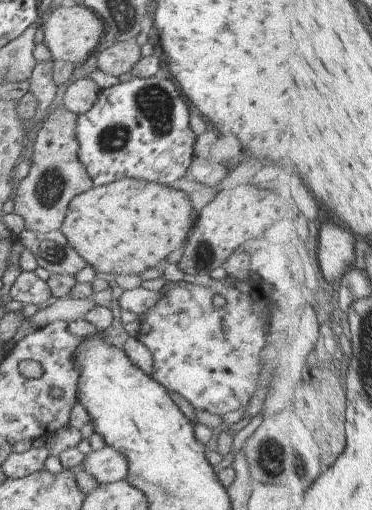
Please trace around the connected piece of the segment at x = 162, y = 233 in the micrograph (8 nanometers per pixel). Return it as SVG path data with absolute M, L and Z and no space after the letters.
M120 179L91 188L88 192L73 198L60 232L75 252L95 271L105 275L140 275L166 260L173 250L182 249L181 246L187 242L192 227L193 206L185 192L165 188L152 181Z

